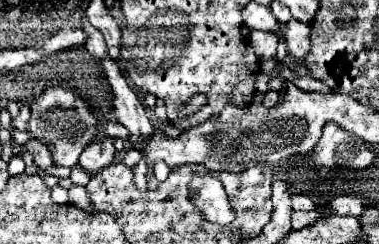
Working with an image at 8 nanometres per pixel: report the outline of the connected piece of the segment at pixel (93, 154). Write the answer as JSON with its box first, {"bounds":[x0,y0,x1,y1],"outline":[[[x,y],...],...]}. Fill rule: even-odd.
{"bounds":[80,137,116,173],"outline":[[[110,137],[96,139],[94,143],[90,143],[90,147],[86,147],[86,151],[82,151],[80,165],[90,173],[98,173],[100,169],[108,167],[114,161],[114,155],[116,155],[114,139]]]}

